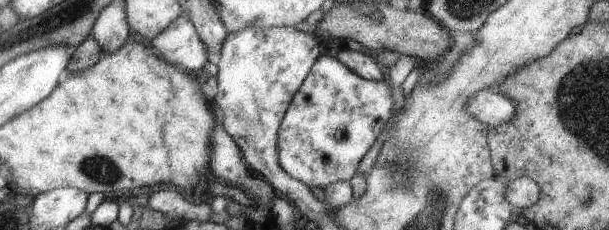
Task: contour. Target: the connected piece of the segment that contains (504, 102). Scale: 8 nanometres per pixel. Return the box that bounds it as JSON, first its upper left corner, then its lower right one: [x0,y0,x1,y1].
[467,91,517,127]

